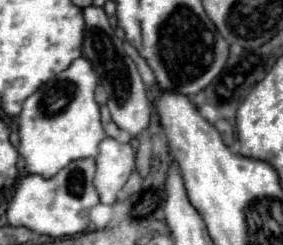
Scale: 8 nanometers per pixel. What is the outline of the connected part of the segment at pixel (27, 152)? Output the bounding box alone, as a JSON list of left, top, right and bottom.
[18,58,106,178]

